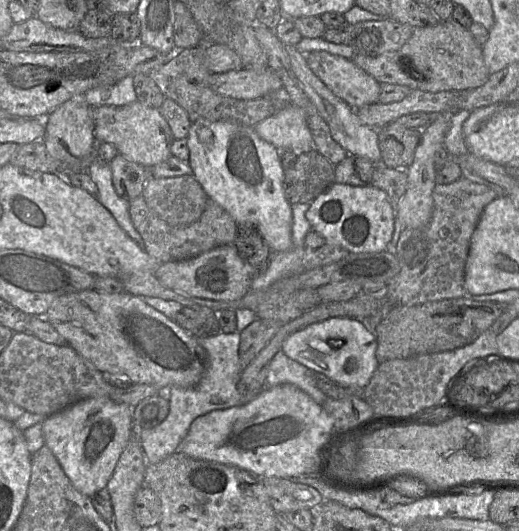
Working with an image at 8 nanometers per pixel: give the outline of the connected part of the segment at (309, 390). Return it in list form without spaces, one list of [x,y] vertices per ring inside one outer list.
[[[281,350],[272,358],[266,378],[266,386],[291,384],[316,403],[322,405],[327,396],[318,389],[313,379],[314,371],[287,357]]]

